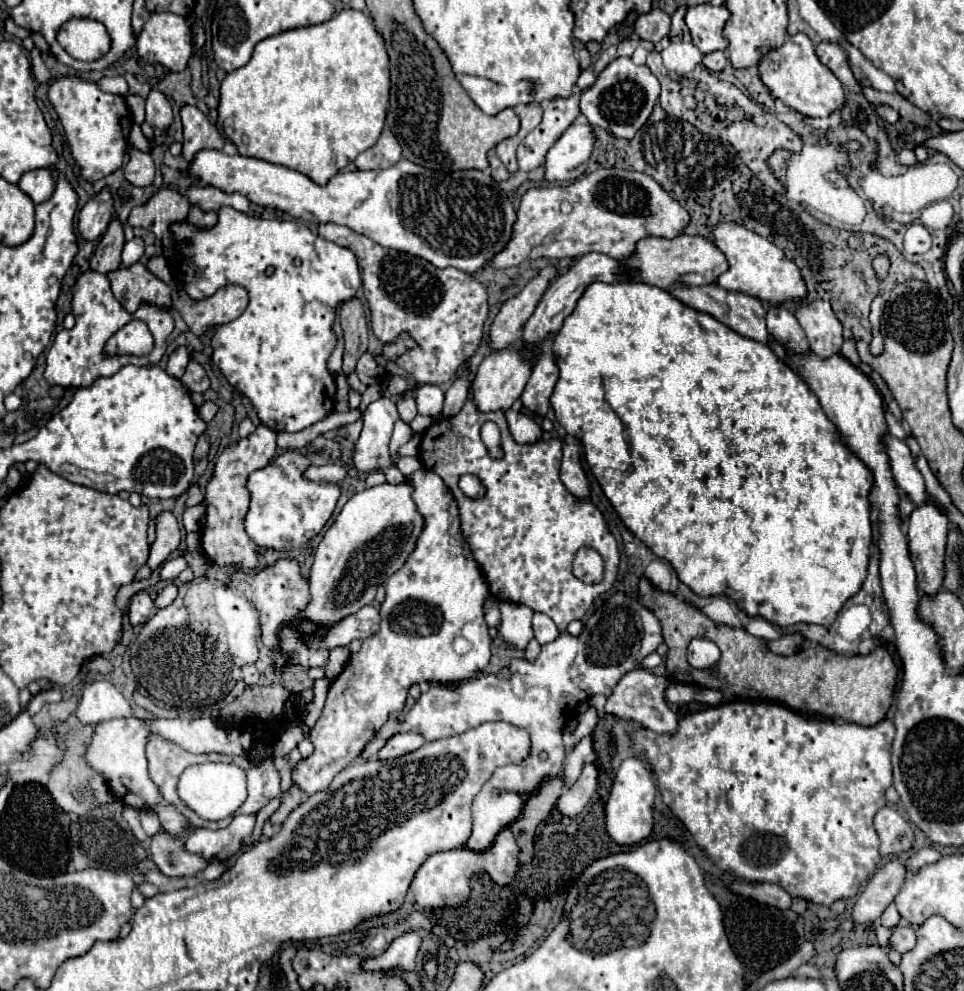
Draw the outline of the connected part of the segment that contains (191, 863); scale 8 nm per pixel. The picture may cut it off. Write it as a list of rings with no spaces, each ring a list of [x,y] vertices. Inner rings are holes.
[[[170,833],[154,835],[150,853],[152,853],[152,861],[168,877],[182,877],[182,875],[190,877],[208,865],[202,857],[186,853],[182,841],[172,837]]]

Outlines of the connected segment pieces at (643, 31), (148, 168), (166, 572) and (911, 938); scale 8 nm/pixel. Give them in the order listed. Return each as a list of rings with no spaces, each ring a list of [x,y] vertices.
[[[652,9],[646,15],[640,15],[634,23],[634,31],[640,39],[658,43],[662,41],[670,31],[670,17],[662,9]]]
[[[128,145],[130,161],[124,167],[124,177],[136,187],[150,187],[154,181],[154,161],[148,151],[140,151],[134,145]]]
[[[184,557],[170,559],[170,561],[166,561],[166,563],[160,567],[160,579],[172,583],[172,581],[178,577],[178,573],[180,573],[182,569],[186,569],[186,567],[188,567],[188,563],[186,563]]]
[[[900,923],[892,929],[892,937],[888,943],[890,949],[896,949],[898,953],[908,953],[914,949],[914,945],[916,945],[916,935],[914,935],[914,929],[910,925]]]

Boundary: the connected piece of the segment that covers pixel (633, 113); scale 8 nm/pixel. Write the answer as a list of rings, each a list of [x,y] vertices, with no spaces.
[[[628,57],[614,59],[598,77],[596,83],[582,91],[580,113],[590,125],[612,133],[618,139],[632,139],[636,131],[648,121],[652,107],[658,99],[660,83],[646,65],[634,65]]]

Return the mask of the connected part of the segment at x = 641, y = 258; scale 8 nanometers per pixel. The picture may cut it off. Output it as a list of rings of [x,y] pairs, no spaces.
[[[678,235],[674,239],[664,237],[646,237],[636,243],[636,251],[624,259],[620,281],[636,281],[660,287],[664,291],[672,289],[674,285],[708,285],[718,279],[722,271],[726,271],[728,261],[710,243],[706,237],[692,237],[692,235]]]

